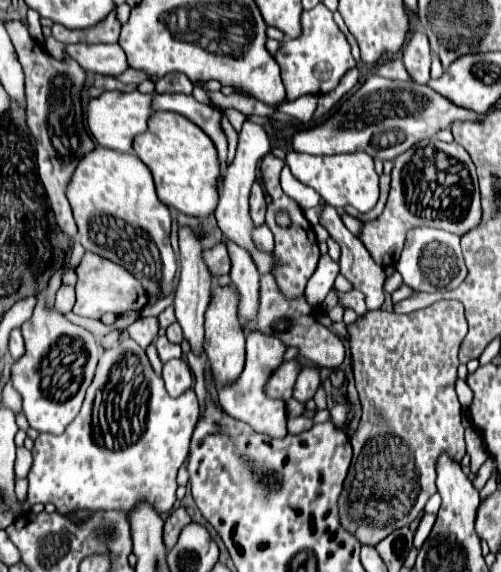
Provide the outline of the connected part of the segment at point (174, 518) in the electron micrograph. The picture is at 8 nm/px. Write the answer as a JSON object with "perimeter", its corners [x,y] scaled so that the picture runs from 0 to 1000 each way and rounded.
{"perimeter":[[[349,893],[349,897],[341,897],[329,907],[329,932],[325,932],[325,939],[329,939],[329,953],[337,960],[341,960],[341,953],[353,949],[353,939],[357,939],[361,925],[369,918],[377,918],[377,914],[381,914],[381,904],[369,893]]]}

